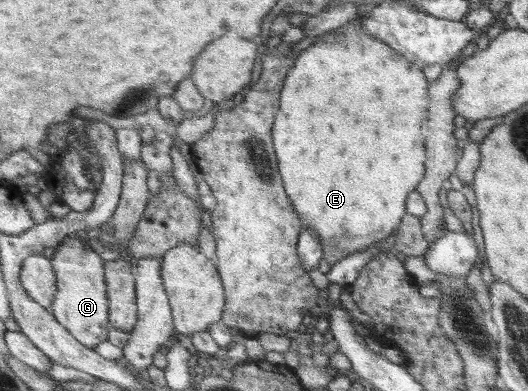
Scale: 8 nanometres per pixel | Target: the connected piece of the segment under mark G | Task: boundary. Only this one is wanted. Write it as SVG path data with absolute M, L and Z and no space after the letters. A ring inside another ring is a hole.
M83 235L73 238L67 236L56 248L52 259L59 285L57 298L51 307L54 315L85 346L97 348L99 344L109 340L109 331L113 328L110 320L107 261L91 248Z

